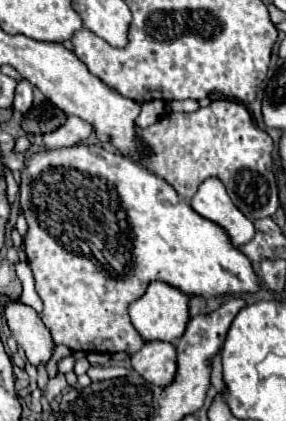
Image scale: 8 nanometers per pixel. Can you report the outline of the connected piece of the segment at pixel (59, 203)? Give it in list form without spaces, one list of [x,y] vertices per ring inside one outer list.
[[[82,144],[32,154],[20,180],[20,206],[28,222],[26,256],[30,254],[36,292],[44,302],[40,318],[52,332],[54,342],[70,350],[96,350],[104,354],[138,352],[144,340],[128,318],[128,306],[142,298],[154,280],[202,298],[220,294],[242,296],[262,290],[262,280],[248,256],[232,244],[224,228],[196,214],[164,178],[158,178],[140,162],[120,152]]]

